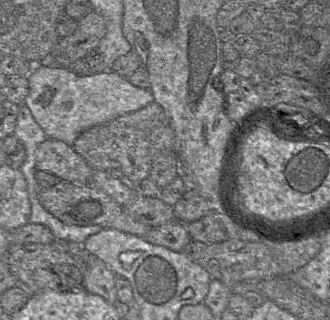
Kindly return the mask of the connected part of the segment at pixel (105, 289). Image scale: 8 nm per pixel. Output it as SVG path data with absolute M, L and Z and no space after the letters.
M68 243L66 250L74 256L79 256L85 264L83 278L84 290L99 295L110 304L116 304L117 293L115 274L98 257L88 252L83 243Z

